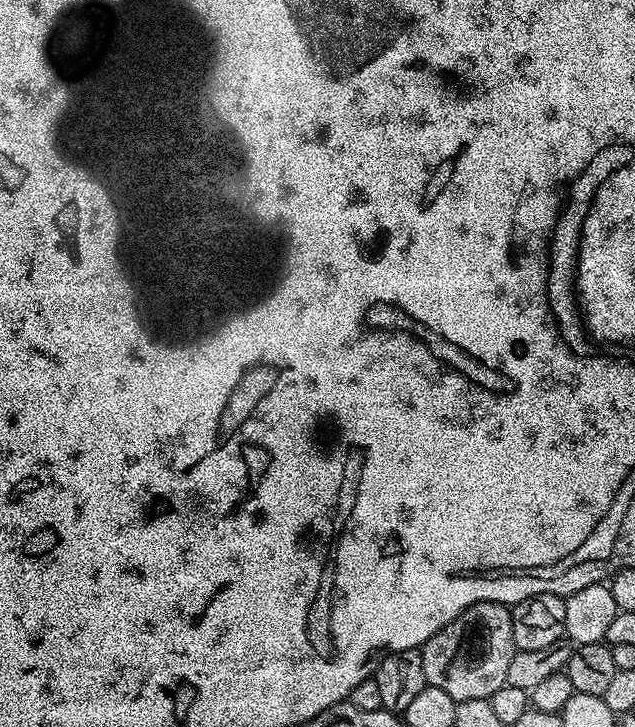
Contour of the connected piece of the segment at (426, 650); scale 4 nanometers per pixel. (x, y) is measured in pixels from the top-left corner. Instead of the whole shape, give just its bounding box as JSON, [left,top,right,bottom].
[419,602,517,701]

